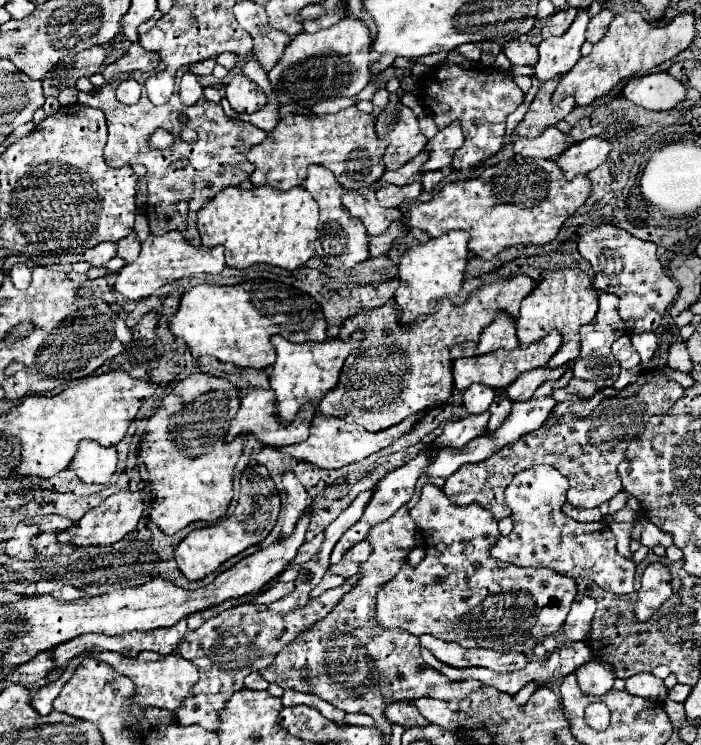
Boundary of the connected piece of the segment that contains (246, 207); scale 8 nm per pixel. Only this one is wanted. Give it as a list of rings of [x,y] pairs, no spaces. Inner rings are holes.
[[[239,186],[223,188],[213,200],[209,200],[197,218],[201,244],[225,246],[227,266],[247,268],[253,264],[271,264],[285,270],[303,266],[315,254],[319,210],[317,202],[301,186],[289,192],[259,186],[243,190]]]

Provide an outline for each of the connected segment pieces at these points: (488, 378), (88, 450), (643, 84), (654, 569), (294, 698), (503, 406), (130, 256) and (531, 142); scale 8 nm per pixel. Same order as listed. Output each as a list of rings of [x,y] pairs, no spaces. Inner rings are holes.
[[[557,330],[549,332],[545,338],[529,344],[527,348],[521,348],[517,346],[513,352],[505,352],[501,348],[501,352],[489,352],[487,356],[471,356],[471,358],[457,358],[453,362],[453,380],[455,380],[455,388],[457,390],[465,390],[469,388],[471,384],[479,382],[479,384],[485,384],[485,386],[491,386],[491,388],[507,388],[519,374],[527,372],[527,370],[533,370],[533,368],[539,368],[539,366],[545,366],[547,360],[557,352],[561,344],[561,334]]]
[[[83,440],[69,468],[87,484],[109,484],[117,466],[115,448],[103,448],[93,440]]]
[[[657,72],[629,80],[623,96],[647,110],[671,110],[685,98],[685,86],[667,72]]]
[[[661,562],[649,564],[643,573],[639,598],[635,604],[637,620],[645,622],[653,612],[673,594],[671,592],[671,574],[669,568]]]
[[[285,690],[285,694],[281,698],[283,698],[283,706],[297,706],[297,704],[315,706],[315,702],[317,702],[317,696],[313,696],[313,694],[299,694],[299,692],[293,692],[293,690]]]
[[[503,390],[501,392],[495,392],[495,400],[493,400],[491,408],[489,408],[491,420],[495,424],[501,424],[507,418],[509,412],[511,412],[511,400],[507,396],[503,396]]]
[[[131,232],[129,236],[125,236],[123,240],[117,242],[117,256],[125,258],[125,262],[137,260],[139,250],[141,250],[141,242],[139,242],[139,238],[137,238],[135,232]]]
[[[549,126],[535,138],[517,136],[513,142],[513,152],[531,158],[557,158],[569,144],[571,142],[563,132],[559,132],[555,126]]]

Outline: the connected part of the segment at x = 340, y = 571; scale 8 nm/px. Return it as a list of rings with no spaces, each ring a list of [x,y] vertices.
[[[341,560],[339,564],[331,564],[327,572],[329,572],[329,574],[337,574],[337,576],[343,576],[343,578],[351,578],[353,574],[357,574],[357,568],[359,568],[359,564],[357,564],[357,562]]]

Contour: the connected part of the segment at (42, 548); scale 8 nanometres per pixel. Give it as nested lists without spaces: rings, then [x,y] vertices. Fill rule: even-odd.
[[[57,532],[53,533],[40,533],[33,538],[31,544],[34,546],[39,555],[54,556],[56,554],[71,554],[75,547],[67,544],[65,547],[59,547],[57,542]]]

